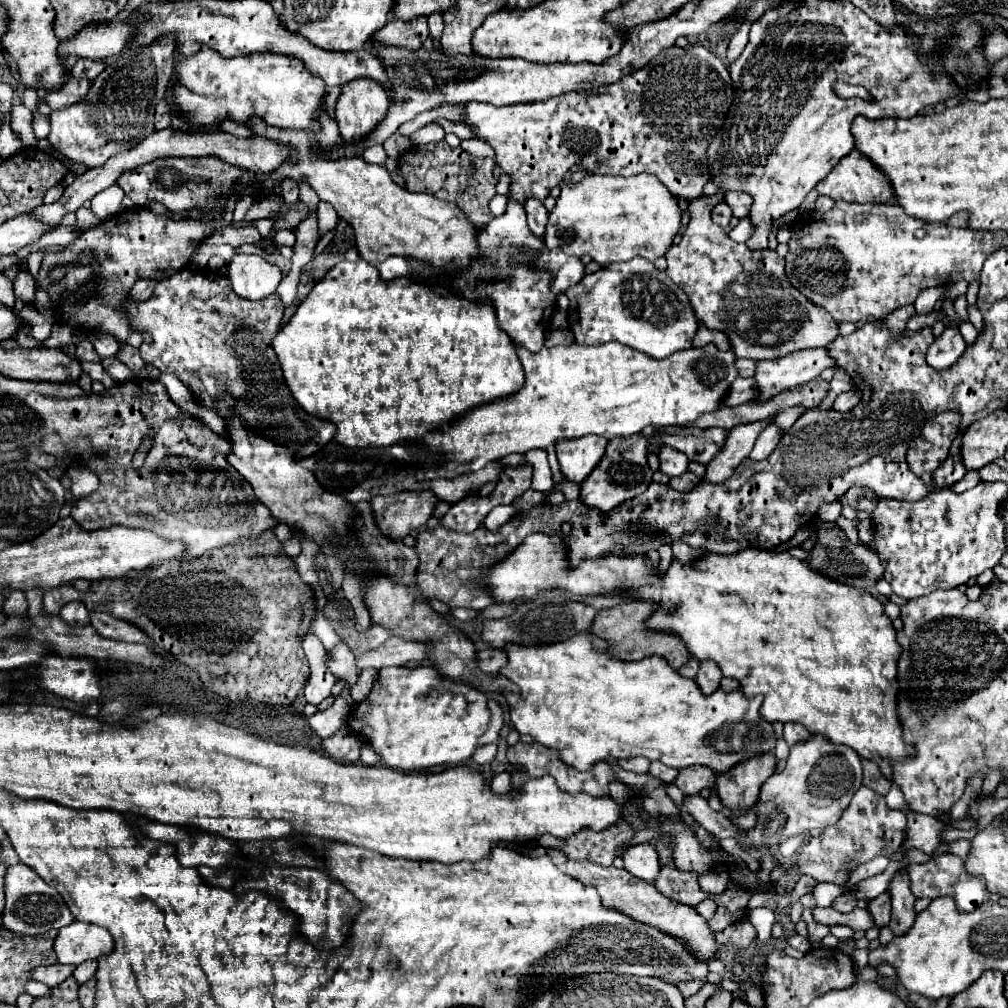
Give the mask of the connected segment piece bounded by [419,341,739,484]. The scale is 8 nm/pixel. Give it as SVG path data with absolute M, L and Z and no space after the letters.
M611 341L611 343L605 343L605 345L597 345L597 347L585 347L585 345L577 345L577 343L571 343L571 345L557 345L557 347L551 347L551 349L541 349L541 353L529 353L527 349L521 349L517 347L517 355L523 363L523 369L525 369L525 387L519 391L519 393L513 393L501 401L495 401L495 403L489 403L485 407L477 407L469 413L465 413L463 417L459 417L457 421L453 421L453 427L449 427L445 433L435 433L433 437L425 437L421 439L419 443L423 445L429 445L429 449L437 449L437 451L443 451L447 455L447 465L443 465L443 471L445 475L453 477L453 475L461 475L461 473L469 473L469 471L477 471L481 467L485 467L489 461L499 461L501 457L509 455L509 453L527 453L529 449L545 449L548 453L548 461L550 469L553 475L555 484L559 484L563 481L564 476L560 471L560 466L557 458L555 458L555 441L561 441L561 439L577 439L577 437L583 437L583 435L601 435L605 439L615 439L615 437L629 437L629 435L635 435L635 433L641 433L643 427L647 425L691 425L695 423L703 413L713 413L717 409L723 407L725 403L725 397L729 395L729 389L731 389L731 383L737 379L737 367L735 367L735 355L731 351L721 351L717 349L715 343L709 343L705 347L691 347L691 349L681 349L665 359L655 359L655 357L649 357L633 347L627 347L627 345L621 345L617 341Z

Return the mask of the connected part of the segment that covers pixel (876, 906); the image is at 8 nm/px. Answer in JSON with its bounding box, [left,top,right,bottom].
[867,893,891,927]

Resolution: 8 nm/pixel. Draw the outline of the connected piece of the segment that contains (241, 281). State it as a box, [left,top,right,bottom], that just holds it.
[227,255,283,301]

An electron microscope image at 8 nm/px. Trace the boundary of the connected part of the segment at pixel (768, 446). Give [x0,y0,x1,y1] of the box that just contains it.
[751,423,781,461]

